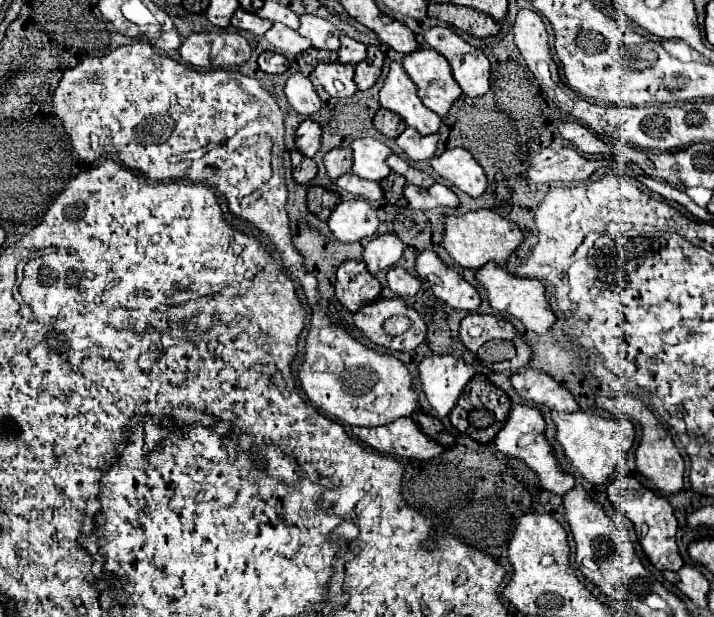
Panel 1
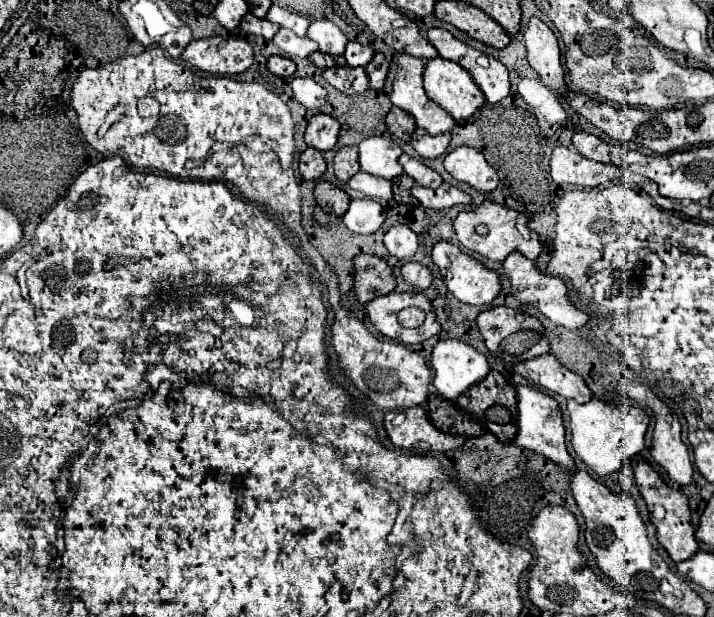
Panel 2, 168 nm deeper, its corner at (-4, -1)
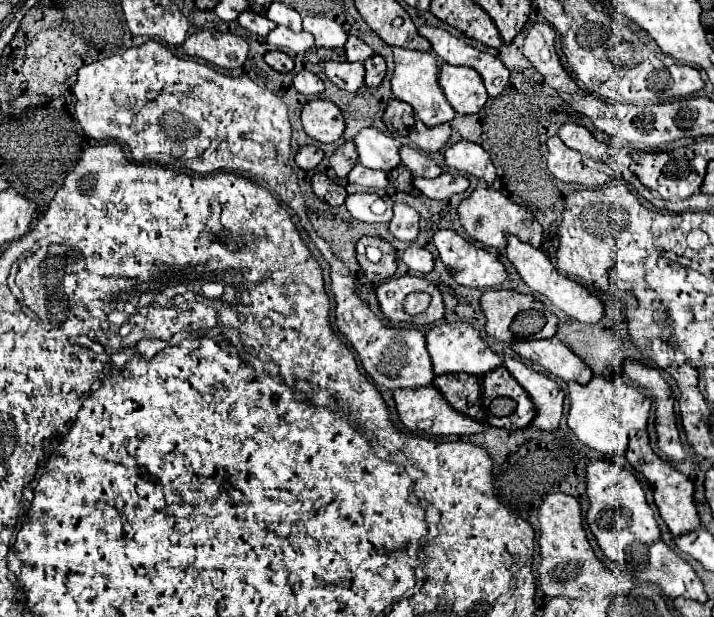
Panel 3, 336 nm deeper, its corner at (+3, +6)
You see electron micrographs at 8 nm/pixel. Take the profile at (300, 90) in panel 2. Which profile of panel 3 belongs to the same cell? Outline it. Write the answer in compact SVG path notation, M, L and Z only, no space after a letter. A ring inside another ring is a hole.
M300 71L294 77L294 87L304 95L320 95L324 91L324 81L310 71Z

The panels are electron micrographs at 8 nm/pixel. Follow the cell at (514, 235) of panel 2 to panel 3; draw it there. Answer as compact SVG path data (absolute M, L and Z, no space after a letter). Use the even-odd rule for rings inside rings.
M478 181L474 193L460 203L458 213L466 233L486 247L506 247L506 235L516 235L522 243L530 243L534 247L542 245L542 225L536 221L536 217L522 205L504 197L500 191L488 187L484 181Z

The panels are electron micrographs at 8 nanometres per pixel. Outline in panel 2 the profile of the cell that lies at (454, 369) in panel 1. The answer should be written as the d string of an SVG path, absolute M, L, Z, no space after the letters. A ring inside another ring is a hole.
M439 340L431 354L431 366L435 372L433 386L449 402L455 402L491 370L487 358L461 340Z

